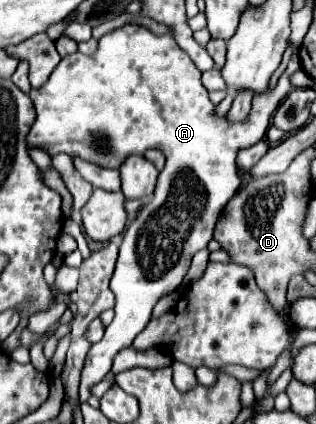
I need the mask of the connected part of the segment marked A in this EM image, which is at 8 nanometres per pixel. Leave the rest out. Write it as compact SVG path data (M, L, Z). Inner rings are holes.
M124 25L100 37L98 49L92 55L82 55L80 51L62 57L58 67L50 73L48 81L40 89L30 91L30 99L36 107L36 121L28 135L28 145L36 145L46 149L50 155L68 153L80 155L100 167L118 169L128 155L143 155L148 149L160 149L166 157L166 165L158 175L156 195L152 195L150 203L142 207L140 215L128 225L124 239L120 243L120 255L116 261L116 271L110 281L110 289L116 295L114 319L106 327L102 341L94 343L88 351L86 365L82 369L80 383L80 403L86 403L90 397L90 389L100 383L112 367L112 359L118 351L132 347L134 337L148 325L152 317L152 307L164 295L178 289L182 283L190 261L196 251L206 247L206 231L214 231L216 219L220 211L230 201L230 197L240 187L240 177L236 169L236 153L244 145L258 143L268 129L270 113L278 107L278 103L288 95L290 81L288 75L300 69L300 61L294 55L288 63L286 73L278 79L276 87L264 95L254 95L252 111L244 123L232 123L228 127L226 117L214 117L214 105L208 99L208 91L200 81L200 71L192 63L186 51L178 47L174 37L154 35L150 29L142 25Z

